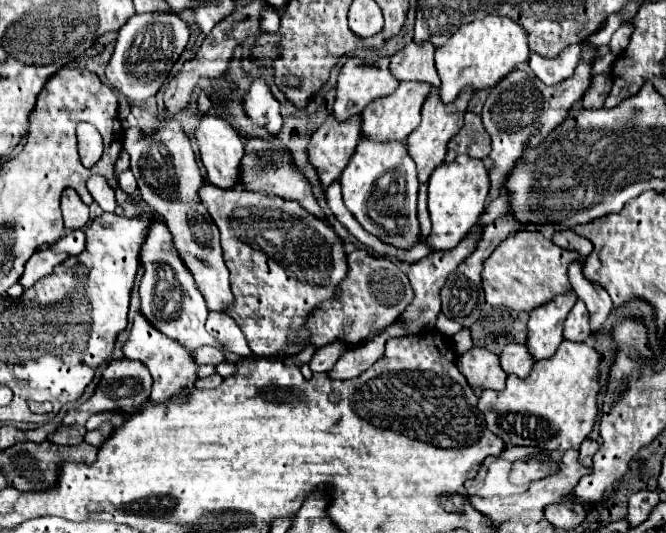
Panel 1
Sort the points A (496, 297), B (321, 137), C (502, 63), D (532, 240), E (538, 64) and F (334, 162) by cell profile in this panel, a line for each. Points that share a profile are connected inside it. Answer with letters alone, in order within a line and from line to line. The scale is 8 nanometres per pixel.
A D
B F
C
E

